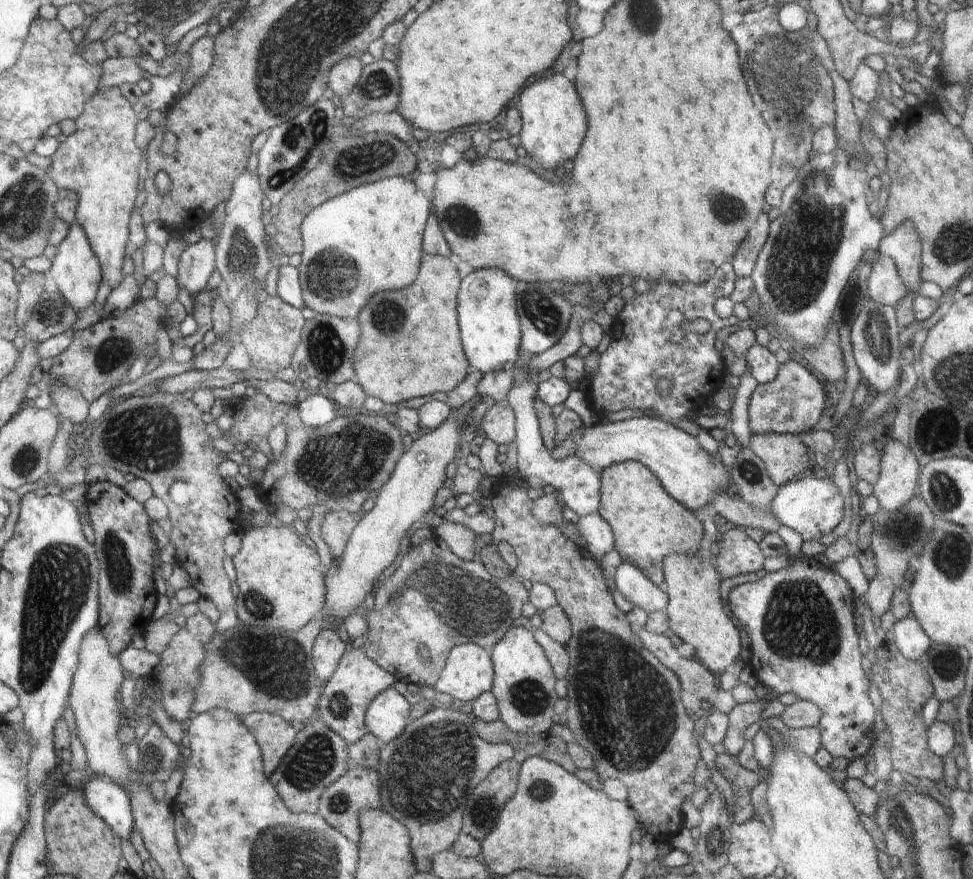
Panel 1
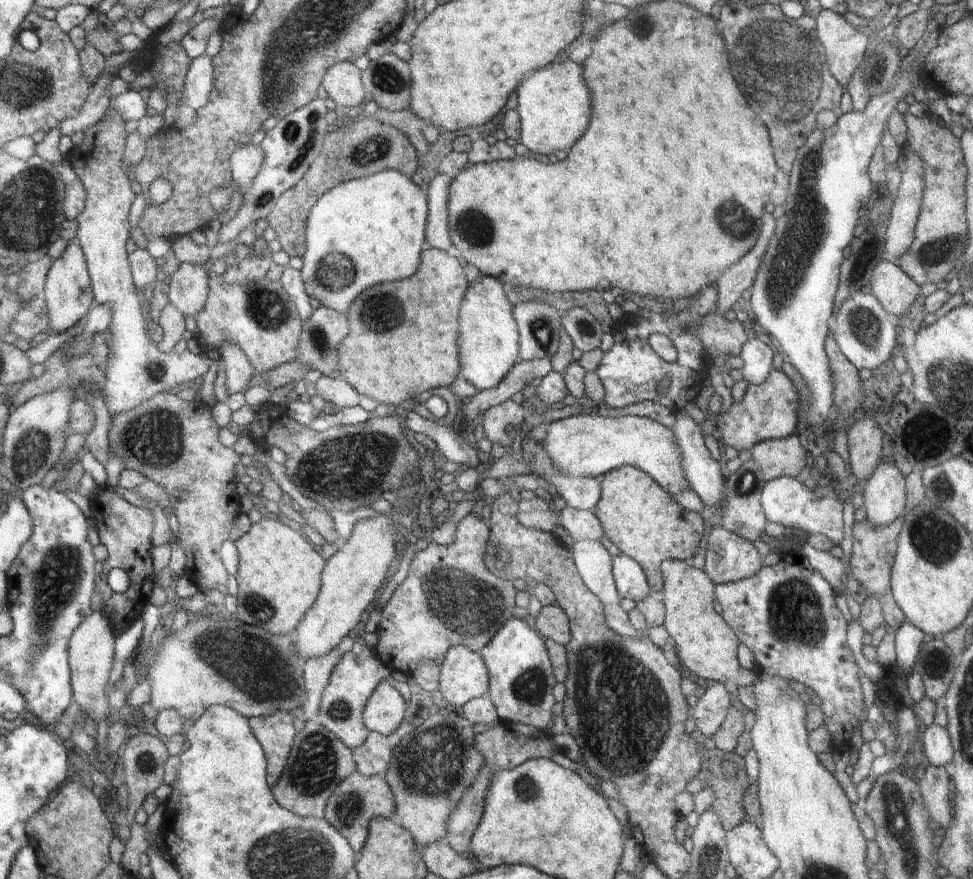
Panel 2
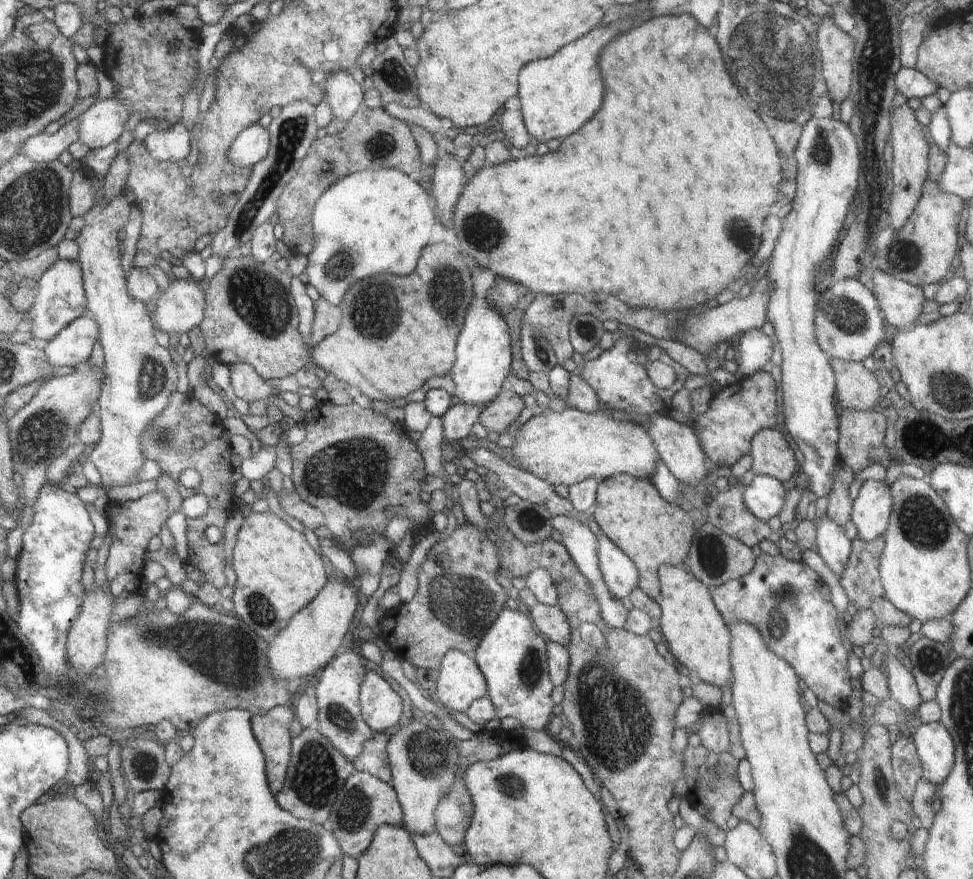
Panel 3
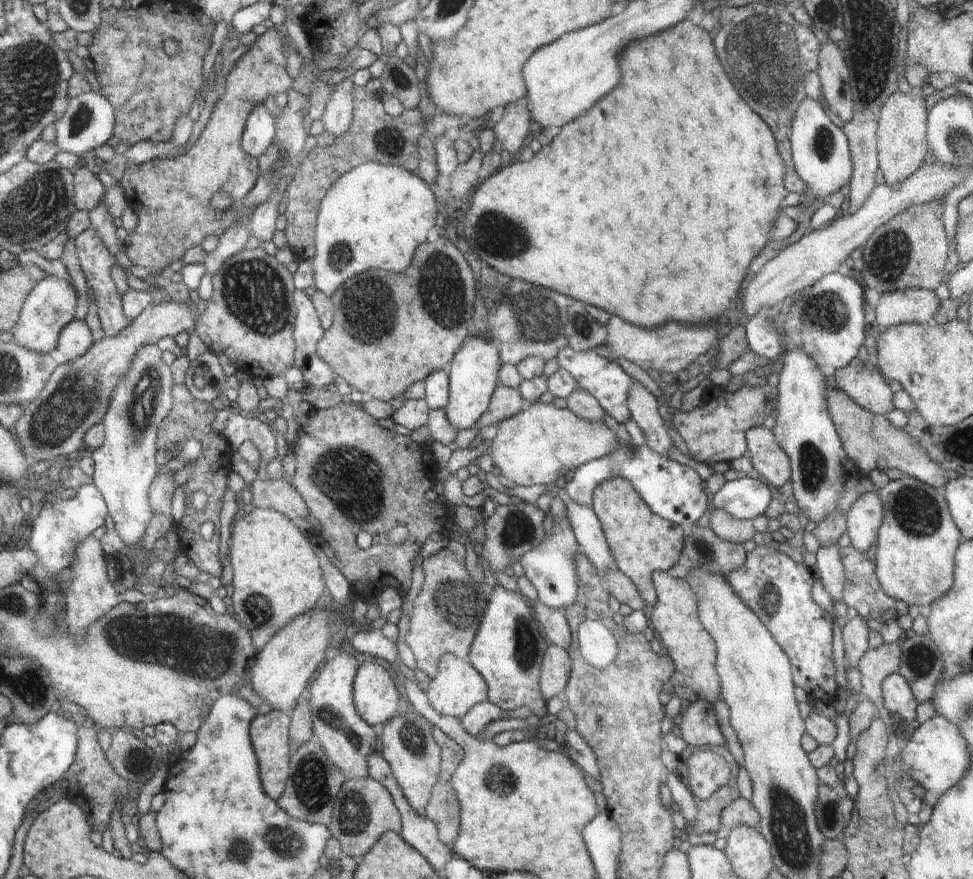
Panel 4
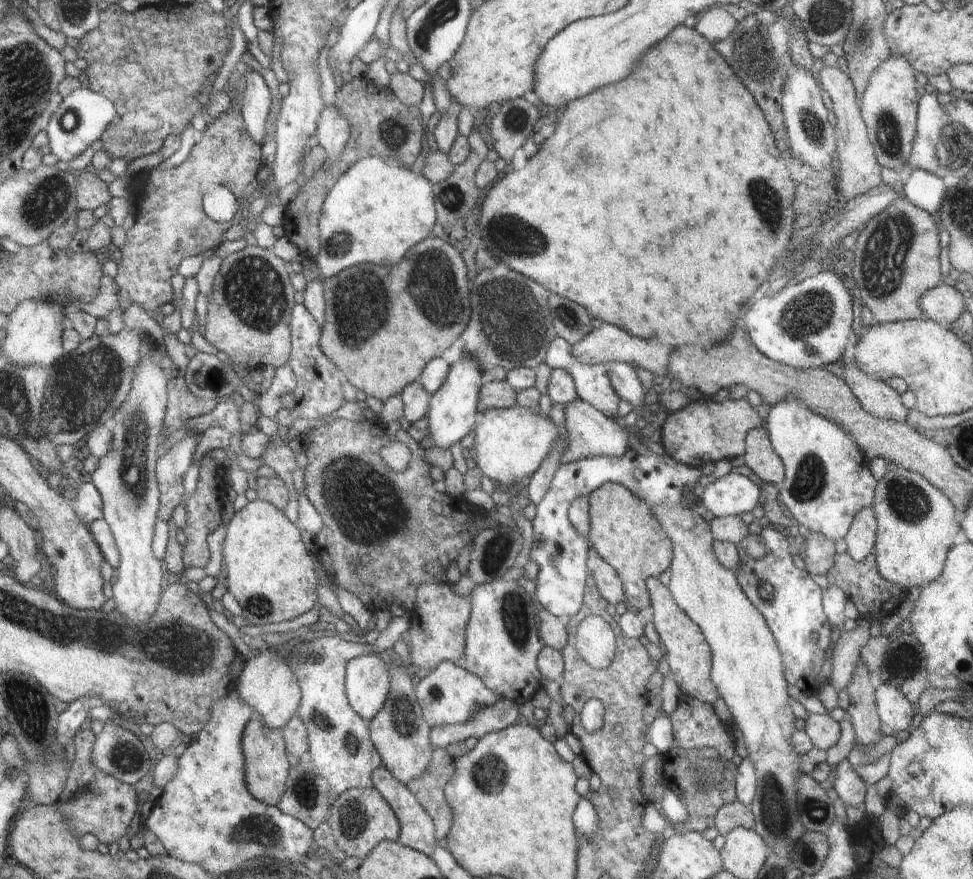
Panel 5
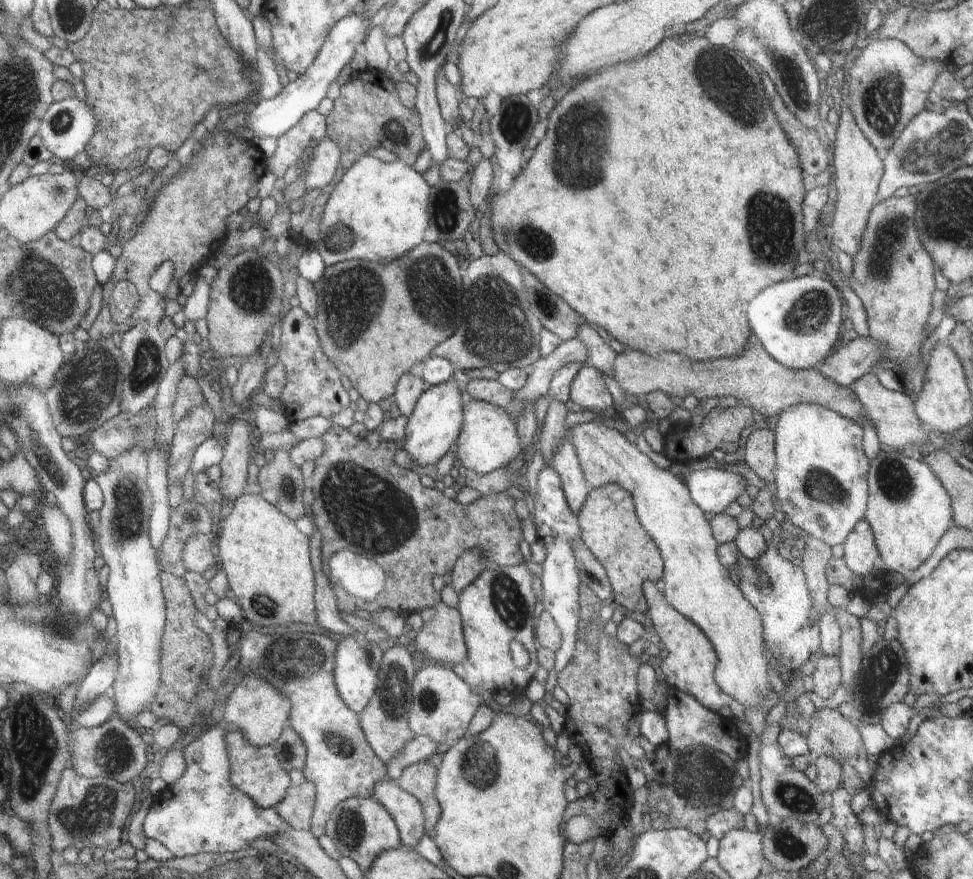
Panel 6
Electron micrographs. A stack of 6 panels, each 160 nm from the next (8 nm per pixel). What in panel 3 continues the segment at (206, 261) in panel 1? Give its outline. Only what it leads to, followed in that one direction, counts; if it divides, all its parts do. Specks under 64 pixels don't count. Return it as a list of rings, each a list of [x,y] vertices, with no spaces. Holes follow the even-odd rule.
[[[194,278],[171,280],[158,297],[156,310],[150,314],[155,329],[182,334],[202,322],[206,296]]]

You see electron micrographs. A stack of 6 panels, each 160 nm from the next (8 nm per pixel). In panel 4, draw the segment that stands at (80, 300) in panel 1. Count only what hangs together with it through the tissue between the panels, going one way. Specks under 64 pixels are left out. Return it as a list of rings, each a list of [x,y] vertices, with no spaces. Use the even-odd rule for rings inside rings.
[[[49,275],[39,287],[32,292],[24,306],[20,321],[14,329],[14,340],[25,348],[30,348],[40,354],[50,354],[59,348],[60,338],[64,326],[74,321],[74,308],[76,308],[76,292],[70,282],[60,276]]]

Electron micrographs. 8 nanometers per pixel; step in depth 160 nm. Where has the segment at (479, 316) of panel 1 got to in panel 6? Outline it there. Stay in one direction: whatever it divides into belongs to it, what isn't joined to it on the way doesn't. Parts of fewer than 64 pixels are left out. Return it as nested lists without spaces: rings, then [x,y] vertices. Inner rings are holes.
[[[451,379],[438,386],[431,386],[418,398],[414,411],[406,420],[403,448],[414,464],[430,467],[436,465],[450,450],[462,429],[462,396],[458,383]]]

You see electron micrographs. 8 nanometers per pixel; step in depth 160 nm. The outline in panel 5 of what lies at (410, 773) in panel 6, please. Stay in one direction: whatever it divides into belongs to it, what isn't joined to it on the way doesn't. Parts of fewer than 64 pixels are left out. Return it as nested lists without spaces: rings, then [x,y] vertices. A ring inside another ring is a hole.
[[[436,748],[427,772],[406,784],[433,821],[435,838],[441,844],[447,839],[454,823],[454,814],[444,793],[444,788],[452,776],[454,776],[453,759],[446,749]]]

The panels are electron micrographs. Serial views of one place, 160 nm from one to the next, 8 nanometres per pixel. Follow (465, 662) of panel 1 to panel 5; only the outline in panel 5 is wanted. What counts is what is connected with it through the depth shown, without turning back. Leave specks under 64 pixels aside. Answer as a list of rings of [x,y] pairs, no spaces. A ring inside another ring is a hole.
[[[444,661],[439,667],[434,668],[432,671],[425,671],[421,673],[421,680],[416,686],[416,697],[419,700],[419,705],[422,706],[423,718],[427,721],[427,724],[431,728],[436,727],[451,727],[454,725],[461,725],[462,722],[470,720],[480,708],[486,708],[486,706],[494,705],[499,699],[491,692],[490,689],[484,685],[484,682],[480,680],[478,676],[467,672],[461,665],[454,665],[452,662]]]

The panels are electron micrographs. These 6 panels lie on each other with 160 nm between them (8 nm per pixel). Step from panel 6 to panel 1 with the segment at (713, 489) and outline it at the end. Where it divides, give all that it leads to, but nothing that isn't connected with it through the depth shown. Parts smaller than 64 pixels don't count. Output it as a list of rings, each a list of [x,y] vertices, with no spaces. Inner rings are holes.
[[[808,477],[778,487],[770,510],[781,525],[795,530],[806,542],[826,536],[840,524],[844,516],[844,502],[842,502],[838,486],[832,482],[831,477]]]

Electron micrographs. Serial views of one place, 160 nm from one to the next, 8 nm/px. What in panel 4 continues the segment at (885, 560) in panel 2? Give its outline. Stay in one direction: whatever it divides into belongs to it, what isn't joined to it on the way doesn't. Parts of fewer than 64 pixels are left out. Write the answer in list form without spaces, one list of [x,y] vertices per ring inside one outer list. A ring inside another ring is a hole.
[[[872,544],[866,551],[856,550],[852,545],[842,547],[840,556],[845,570],[844,602],[848,607],[856,609],[858,615],[864,620],[877,620],[880,623],[898,621],[901,616],[906,615],[909,605],[904,600],[888,596],[878,583],[875,573],[877,544]]]

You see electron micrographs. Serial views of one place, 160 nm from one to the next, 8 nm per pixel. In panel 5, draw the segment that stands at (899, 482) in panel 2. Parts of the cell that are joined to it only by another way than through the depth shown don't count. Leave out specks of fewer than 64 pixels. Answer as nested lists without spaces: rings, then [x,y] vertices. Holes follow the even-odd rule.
[[[871,507],[864,508],[855,517],[851,530],[845,537],[848,556],[856,562],[862,562],[875,554],[878,535],[879,522],[875,510]]]

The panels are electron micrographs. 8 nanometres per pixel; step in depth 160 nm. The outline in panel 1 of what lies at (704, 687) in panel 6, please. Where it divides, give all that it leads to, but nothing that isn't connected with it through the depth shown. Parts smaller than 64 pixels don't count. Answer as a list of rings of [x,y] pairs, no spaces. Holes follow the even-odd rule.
[[[682,554],[669,555],[663,561],[666,572],[666,594],[668,598],[667,616],[670,633],[678,636],[682,642],[694,648],[693,657],[702,662],[715,676],[724,674],[724,670],[740,654],[740,634],[734,622],[724,614],[720,600],[720,578],[712,562],[698,555],[691,557]]]

